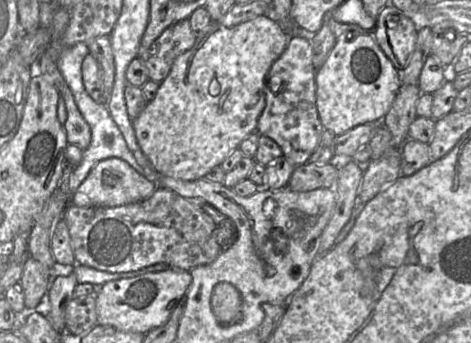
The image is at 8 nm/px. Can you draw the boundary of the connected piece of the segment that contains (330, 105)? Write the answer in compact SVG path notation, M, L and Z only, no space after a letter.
M372 33L358 34L352 38L339 37L326 61L316 72L316 107L324 130L340 136L363 124L380 124L388 113L401 86L400 71L384 54Z

